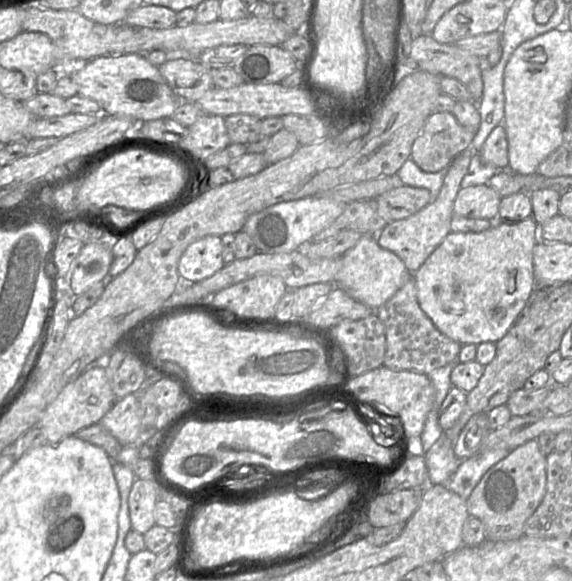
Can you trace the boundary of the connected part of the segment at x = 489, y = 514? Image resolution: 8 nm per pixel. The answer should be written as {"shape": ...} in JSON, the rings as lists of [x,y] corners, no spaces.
{"shape":[[[530,440],[512,450],[483,475],[467,500],[467,509],[469,515],[483,523],[486,541],[514,540],[524,535],[525,523],[545,493],[546,456],[540,451],[537,440]]]}

